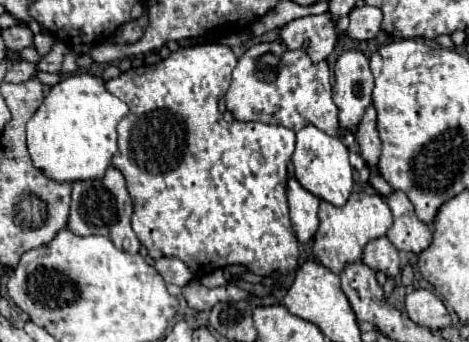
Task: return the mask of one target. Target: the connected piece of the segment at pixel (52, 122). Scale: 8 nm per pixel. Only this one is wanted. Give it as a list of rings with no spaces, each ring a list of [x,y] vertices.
[[[90,74],[70,76],[56,86],[52,86],[50,94],[44,98],[42,106],[28,120],[28,152],[38,170],[54,182],[84,182],[84,180],[100,180],[104,178],[112,156],[116,154],[116,126],[128,114],[128,106],[112,96],[104,88],[104,80]]]

